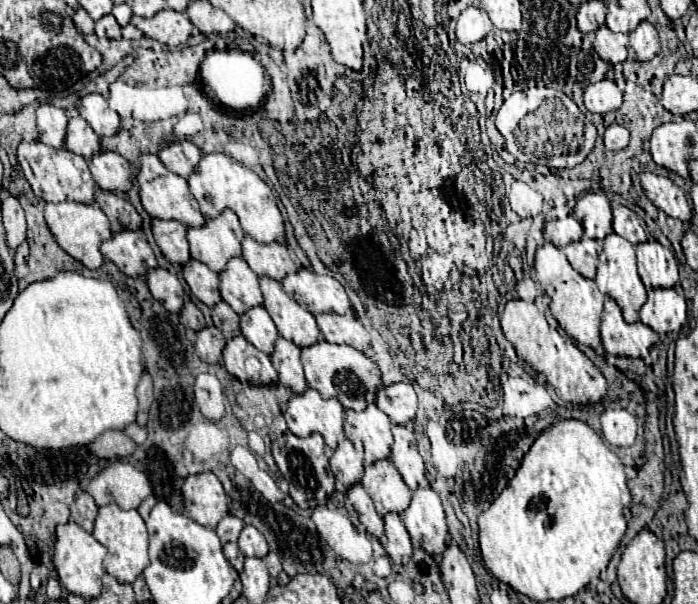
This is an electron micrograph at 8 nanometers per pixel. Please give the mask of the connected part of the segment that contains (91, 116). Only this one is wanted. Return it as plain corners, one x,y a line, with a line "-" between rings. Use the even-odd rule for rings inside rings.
90,93
90,95
84,95
82,99
78,99
76,111
88,121
88,125
98,135
114,135
118,131
118,125
120,125
118,113
114,109
110,109
108,101
98,93

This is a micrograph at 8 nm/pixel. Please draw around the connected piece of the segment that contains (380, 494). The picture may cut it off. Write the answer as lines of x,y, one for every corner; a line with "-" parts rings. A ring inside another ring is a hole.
380,459
378,463
364,467
364,477
360,483
372,497
380,515
386,515
388,511
402,513
410,505
412,493
390,459

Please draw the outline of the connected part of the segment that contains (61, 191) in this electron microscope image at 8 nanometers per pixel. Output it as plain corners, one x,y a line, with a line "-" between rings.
40,139
26,143
22,141
18,145
18,163
22,165
24,177
28,179
32,191
36,197
60,203
60,201
80,201
80,203
92,203
94,201
94,189
96,183
88,171
88,163
84,157
74,155
68,149
54,149
50,145
44,145

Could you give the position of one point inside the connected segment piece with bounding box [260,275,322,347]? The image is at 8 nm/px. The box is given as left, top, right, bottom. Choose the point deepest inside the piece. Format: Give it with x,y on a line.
296,324

